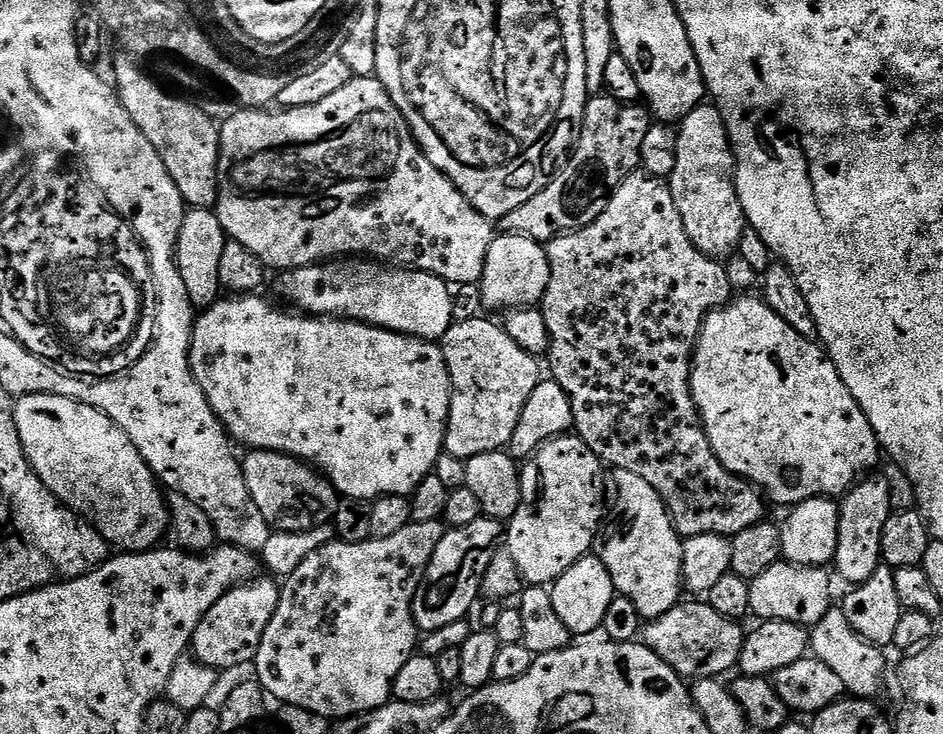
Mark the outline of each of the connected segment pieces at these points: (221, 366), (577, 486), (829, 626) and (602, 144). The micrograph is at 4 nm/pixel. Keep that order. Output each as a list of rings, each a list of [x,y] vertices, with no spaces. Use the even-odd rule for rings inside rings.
[[[232,294],[227,298],[221,298],[197,315],[196,325],[192,328],[192,345],[188,361],[198,386],[202,386],[202,394],[206,394],[206,402],[210,402],[214,414],[224,424],[225,432],[237,445],[245,444],[245,449],[285,452],[309,466],[315,466],[332,483],[337,493],[349,500],[371,502],[377,500],[379,496],[390,494],[411,497],[416,487],[427,476],[433,475],[435,468],[432,467],[439,462],[444,452],[444,431],[448,425],[452,383],[448,377],[443,347],[430,340],[419,340],[416,336],[403,336],[401,332],[374,328],[360,320],[309,316],[296,310],[289,310],[287,307],[279,308],[262,297],[260,294]]]
[[[565,434],[548,440],[532,457],[530,457],[527,463],[521,467],[520,485],[522,486],[522,502],[518,506],[516,513],[513,514],[512,519],[507,521],[506,547],[510,554],[513,555],[514,563],[520,571],[520,576],[525,585],[551,586],[555,584],[561,574],[566,570],[570,570],[570,566],[574,566],[574,562],[578,562],[583,556],[589,555],[589,553],[593,551],[594,545],[597,543],[598,533],[601,531],[602,521],[606,516],[606,472],[602,467],[601,460],[594,454],[594,450],[590,450],[590,446],[586,446],[586,442],[582,442],[579,436],[575,434]]]
[[[834,606],[819,622],[811,625],[810,652],[815,659],[826,662],[834,674],[838,674],[849,697],[872,700],[879,694],[884,684],[885,653],[856,633],[854,626],[850,626],[850,621],[846,619],[843,607]]]
[[[607,94],[591,97],[584,111],[584,121],[576,147],[572,149],[559,172],[530,202],[522,202],[518,210],[510,210],[498,222],[501,233],[525,236],[531,240],[547,242],[565,232],[590,226],[610,202],[618,186],[632,172],[641,167],[640,155],[646,130],[650,126],[650,113],[639,103],[623,104]]]

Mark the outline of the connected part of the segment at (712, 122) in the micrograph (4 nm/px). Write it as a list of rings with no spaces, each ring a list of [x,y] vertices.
[[[708,102],[690,110],[690,114],[686,114],[678,124],[676,161],[670,183],[678,214],[682,214],[682,226],[686,234],[690,234],[690,242],[694,242],[694,246],[702,250],[702,254],[713,258],[727,258],[733,255],[739,249],[740,239],[746,227],[742,202],[736,193],[735,170],[736,157],[732,154],[732,144],[728,140],[728,131],[720,111]]]

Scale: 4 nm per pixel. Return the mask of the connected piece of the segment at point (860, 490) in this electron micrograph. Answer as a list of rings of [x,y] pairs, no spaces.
[[[883,478],[864,480],[852,485],[843,493],[840,504],[840,521],[838,522],[838,546],[834,561],[835,575],[845,580],[845,585],[855,586],[866,582],[874,570],[882,567],[880,558],[880,543],[882,542],[882,526],[893,514],[890,502],[888,483]]]

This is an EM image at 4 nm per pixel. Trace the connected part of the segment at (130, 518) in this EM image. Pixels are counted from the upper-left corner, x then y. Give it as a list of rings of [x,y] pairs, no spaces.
[[[54,394],[21,396],[15,401],[12,413],[18,426],[18,438],[22,438],[30,466],[38,478],[42,478],[46,487],[60,499],[61,504],[88,521],[113,549],[128,554],[150,552],[161,543],[159,540],[163,538],[164,532],[166,536],[170,528],[165,493],[146,458],[138,454],[138,446],[126,438],[126,434],[109,416],[94,406],[86,406],[69,396]]]

